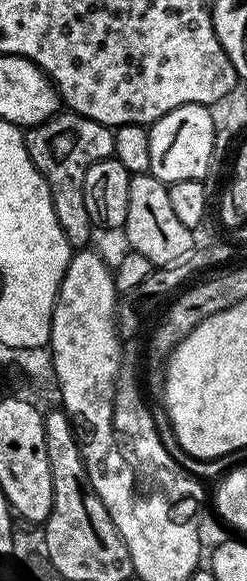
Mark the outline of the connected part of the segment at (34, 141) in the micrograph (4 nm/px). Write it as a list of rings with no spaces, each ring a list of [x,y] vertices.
[[[56,113],[46,123],[26,128],[27,152],[41,177],[49,185],[57,221],[73,249],[83,249],[93,234],[89,212],[85,210],[85,173],[89,165],[110,159],[115,153],[115,133],[89,117],[74,113]]]

